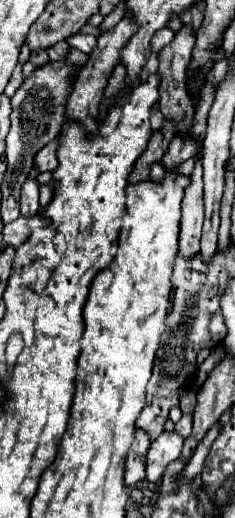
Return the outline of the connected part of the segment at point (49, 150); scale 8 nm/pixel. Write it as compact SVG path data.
M59 138L51 140L51 144L47 144L43 150L39 150L35 164L39 168L39 172L47 172L47 170L55 170L55 166L59 164L57 160L57 148L59 148Z

